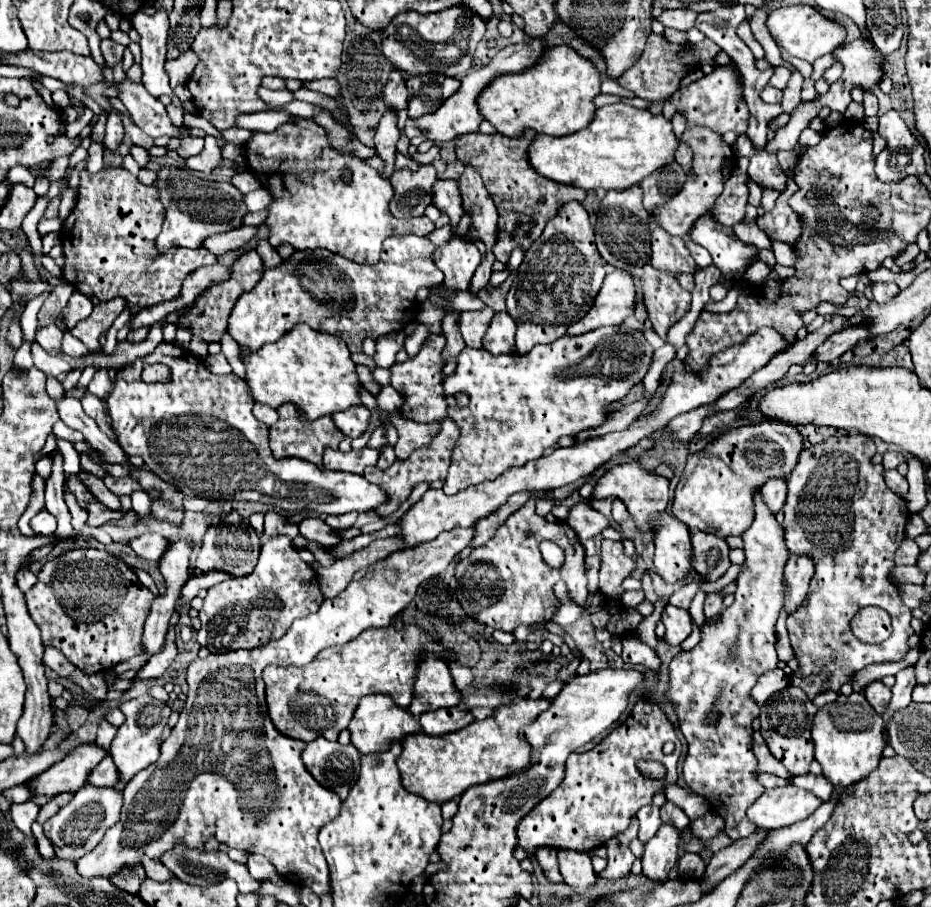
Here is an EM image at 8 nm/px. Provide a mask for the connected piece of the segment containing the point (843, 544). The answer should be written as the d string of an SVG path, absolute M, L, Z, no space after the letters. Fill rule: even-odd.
M842 435L842 437L830 437L810 449L804 449L800 453L796 469L788 475L788 503L784 505L784 539L786 547L792 553L806 553L816 559L816 573L810 583L810 591L804 599L804 603L788 617L786 629L790 635L790 645L794 649L794 655L800 663L796 679L790 681L792 685L800 687L810 699L824 691L834 689L840 691L844 683L850 681L850 675L860 671L862 667L870 663L890 663L890 661L902 661L908 653L908 637L914 633L910 627L910 609L900 601L896 585L888 579L888 571L894 567L894 551L904 539L904 527L908 521L908 509L906 501L898 497L892 489L888 489L884 481L884 465L872 463L872 457L876 453L876 445L866 435ZM864 605L878 605L886 609L892 617L892 635L878 645L870 645L870 651L866 649L866 643L854 641L854 635L848 631L848 623ZM804 639L810 643L812 651L804 651Z

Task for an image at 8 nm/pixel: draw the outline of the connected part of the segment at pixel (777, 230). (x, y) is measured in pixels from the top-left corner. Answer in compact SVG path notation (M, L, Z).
M787 178L786 189L780 193L778 201L776 201L776 207L762 215L762 217L756 217L756 225L772 239L776 241L782 241L782 243L788 243L788 245L794 245L798 243L798 237L802 233L800 229L800 217L790 209L788 205L788 199L790 195L796 193L798 185Z

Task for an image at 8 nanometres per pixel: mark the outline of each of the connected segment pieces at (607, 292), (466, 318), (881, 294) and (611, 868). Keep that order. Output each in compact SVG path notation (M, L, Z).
M620 269L610 271L594 305L578 323L568 327L568 335L582 335L604 325L620 325L634 311L634 295L636 289L630 273Z
M490 307L482 309L482 311L464 311L458 315L458 331L464 337L464 343L468 347L482 347L482 337L490 325L494 317L494 311Z
M872 283L872 295L880 305L884 305L888 299L896 297L898 293L900 293L900 289L896 283Z
M634 817L630 827L616 835L614 839L610 839L606 843L606 849L608 849L608 867L600 873L602 877L608 877L608 879L618 879L618 877L624 877L630 873L630 865L636 861L634 853L630 851L630 841L636 837L638 833L638 819Z

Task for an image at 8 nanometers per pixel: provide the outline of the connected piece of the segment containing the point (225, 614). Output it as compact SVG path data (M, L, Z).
M276 537L262 545L258 565L250 575L234 577L208 589L198 615L202 627L196 639L210 653L252 649L260 643L280 639L294 619L316 613L322 599L314 569L298 557L288 537Z

